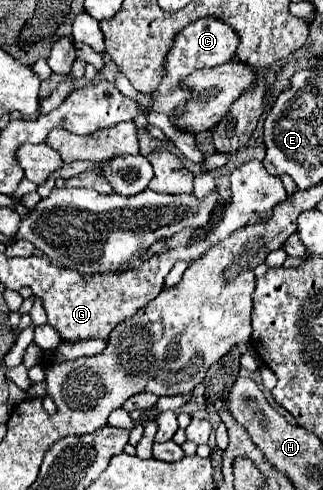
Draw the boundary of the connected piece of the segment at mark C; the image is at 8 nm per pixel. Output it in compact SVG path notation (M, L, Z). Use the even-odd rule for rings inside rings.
M201 18L201 20L185 26L173 40L173 46L169 48L169 52L163 60L163 78L161 78L157 90L151 94L153 102L147 106L147 110L175 114L177 118L181 114L185 114L185 104L191 98L191 92L187 86L183 86L183 80L187 80L189 74L193 74L195 70L201 70L205 66L225 64L229 58L235 56L237 48L239 48L237 32L219 18Z

